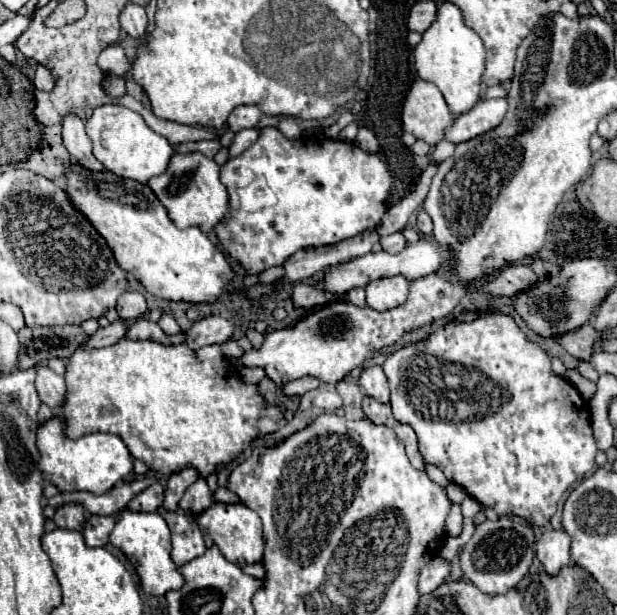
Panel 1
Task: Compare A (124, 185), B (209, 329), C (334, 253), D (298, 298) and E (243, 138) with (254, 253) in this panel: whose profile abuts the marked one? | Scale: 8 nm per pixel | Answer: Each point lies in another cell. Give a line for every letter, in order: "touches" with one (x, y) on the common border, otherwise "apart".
A: touches (221, 247)
B: apart
C: touches (328, 244)
D: apart
E: touches (247, 147)

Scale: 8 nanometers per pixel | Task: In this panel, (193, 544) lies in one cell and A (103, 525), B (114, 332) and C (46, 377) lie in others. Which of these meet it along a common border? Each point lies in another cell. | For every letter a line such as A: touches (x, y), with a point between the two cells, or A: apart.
A: apart
B: apart
C: apart

